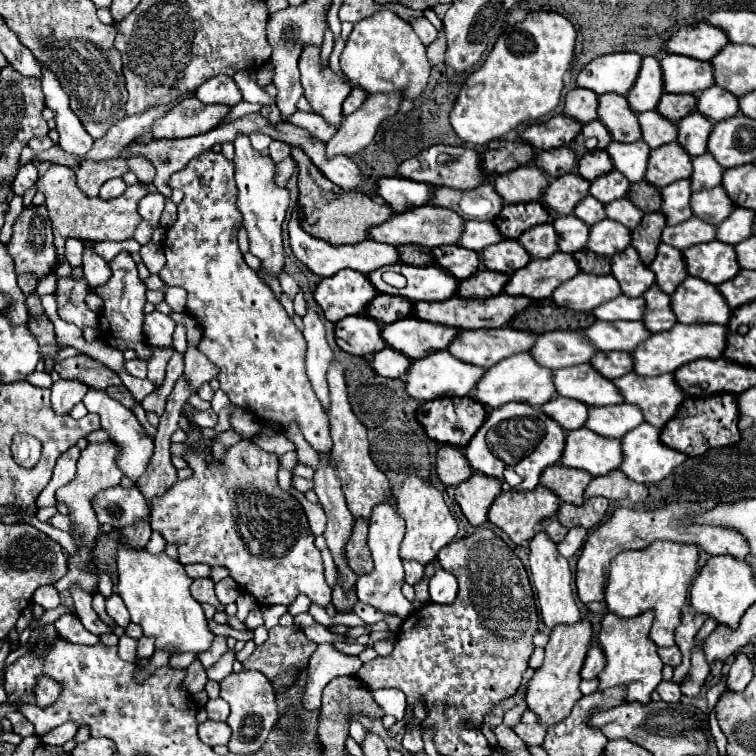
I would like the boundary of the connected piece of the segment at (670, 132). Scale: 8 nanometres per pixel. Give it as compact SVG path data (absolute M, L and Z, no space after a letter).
M656 110L638 114L638 122L642 128L642 140L650 148L660 148L662 144L676 140L676 122L664 118Z

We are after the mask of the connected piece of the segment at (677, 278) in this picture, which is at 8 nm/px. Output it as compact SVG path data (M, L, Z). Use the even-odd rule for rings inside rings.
M668 244L658 246L658 254L648 268L656 274L656 282L666 294L672 294L688 278L682 250L676 250Z

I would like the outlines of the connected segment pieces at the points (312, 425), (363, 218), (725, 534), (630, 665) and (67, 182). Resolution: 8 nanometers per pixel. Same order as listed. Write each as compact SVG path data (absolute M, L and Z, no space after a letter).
M210 150L200 154L196 160L190 160L188 168L176 172L168 184L170 188L182 190L184 200L180 202L176 224L166 232L166 266L160 270L160 278L170 286L182 286L188 292L186 312L204 328L198 348L208 356L208 360L212 360L212 364L216 364L216 368L220 368L220 376L216 376L220 388L230 396L232 404L250 410L262 424L274 424L278 430L288 430L296 424L316 452L332 452L328 416L306 376L306 340L270 286L244 262L238 248L236 232L242 220L240 210L236 208L234 164L222 154Z
M290 146L292 148L292 158L298 164L298 188L300 188L300 200L298 204L302 206L302 218L300 224L302 228L330 244L358 244L368 240L368 228L374 228L376 224L382 224L384 220L390 220L394 216L392 208L384 202L376 202L370 196L362 192L350 192L344 190L336 184L332 184L318 168L308 160L306 152L302 148Z
M706 500L696 504L668 504L662 510L630 510L630 508L616 508L610 520L600 524L586 540L578 568L576 568L576 588L578 598L584 604L590 602L602 602L604 600L604 584L606 584L606 570L614 556L618 556L624 550L640 550L656 540L670 540L670 542L684 542L684 544L696 544L698 548L706 550L708 554L730 554L738 560L744 560L748 556L748 544L746 540L728 528L716 528L716 526L702 526L688 522L688 516L692 512L702 512L706 508L716 506L718 500Z
M608 612L602 618L602 630L598 634L598 642L608 658L608 664L598 674L600 690L626 684L628 702L634 702L634 700L644 702L644 704L650 702L652 690L662 680L662 660L658 656L658 648L656 644L652 644L652 640L648 640L648 628L652 628L652 620L654 620L652 612L644 612L640 616L634 616L632 620L620 620L618 616L612 616L612 612Z
M52 164L48 172L38 178L36 190L46 196L46 208L52 220L54 228L54 244L58 248L58 262L64 260L64 242L68 236L78 240L92 240L92 242L122 242L134 238L134 232L138 224L142 222L142 216L138 214L138 202L148 194L148 188L144 182L136 182L126 188L124 196L118 196L114 200L102 200L102 198L88 198L78 186L76 176L72 168Z

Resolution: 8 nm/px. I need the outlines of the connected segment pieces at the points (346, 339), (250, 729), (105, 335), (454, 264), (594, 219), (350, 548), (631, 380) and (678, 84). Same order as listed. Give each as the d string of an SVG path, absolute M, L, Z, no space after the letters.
M366 314L348 316L336 324L336 344L350 354L368 356L384 350L388 344L380 340L380 328L376 320Z
M242 670L240 674L230 674L220 682L220 698L230 704L228 726L232 728L232 740L228 742L230 752L254 752L266 742L270 730L278 722L276 694L268 678L258 670Z
M126 250L114 256L114 260L110 262L110 270L112 270L112 276L108 284L102 284L100 288L94 290L104 300L104 310L100 314L100 338L112 348L122 350L122 352L126 348L134 348L138 352L138 358L148 360L150 350L148 350L148 342L144 340L144 332L142 332L142 322L144 322L142 308L146 304L146 284L138 276L136 262Z
M458 244L456 246L438 246L434 248L436 264L448 270L458 280L464 280L478 272L480 266L480 254L472 250L464 250Z
M586 196L576 208L574 208L574 214L586 222L588 226L594 226L598 224L600 220L604 220L604 204L600 200L596 200L594 196Z
M356 520L352 536L346 544L348 566L360 576L374 568L371 552L367 544L368 520Z
M630 372L626 376L616 378L614 384L620 388L624 400L640 406L646 422L658 428L662 428L668 420L672 420L676 408L680 408L680 404L686 398L684 392L680 392L680 388L672 384L672 374L644 378Z
M666 54L662 58L664 90L672 94L700 94L714 84L712 62L692 60L690 56Z

